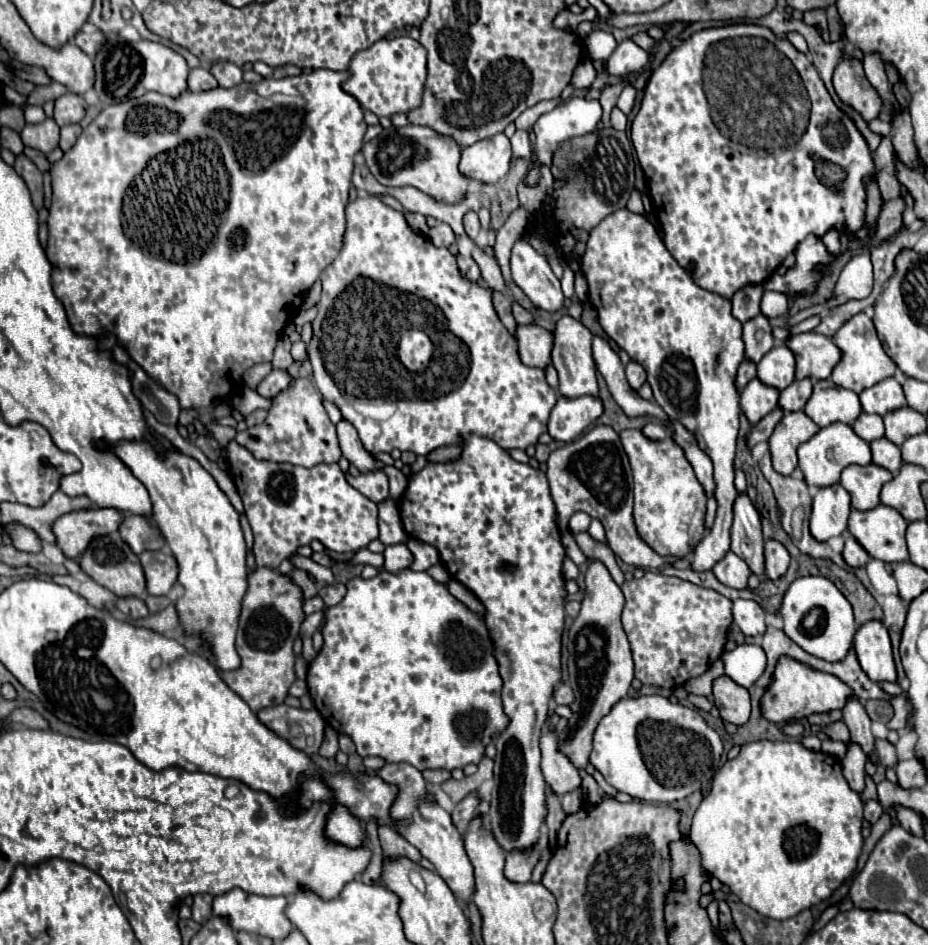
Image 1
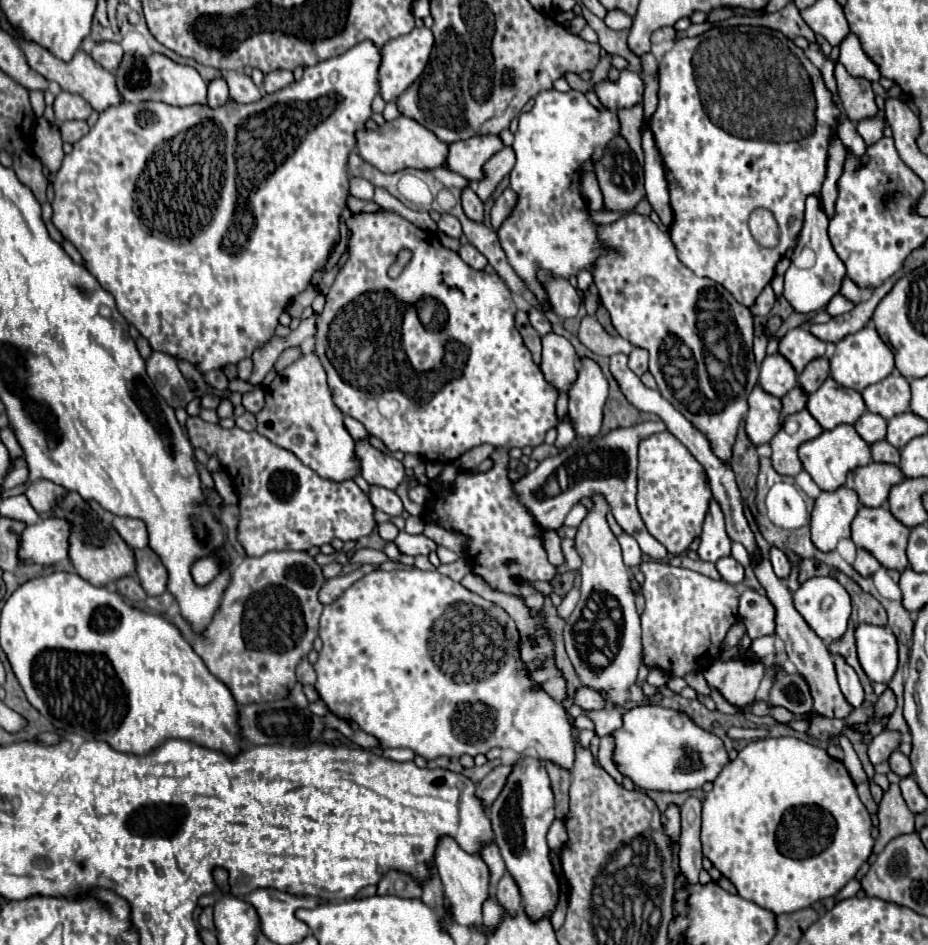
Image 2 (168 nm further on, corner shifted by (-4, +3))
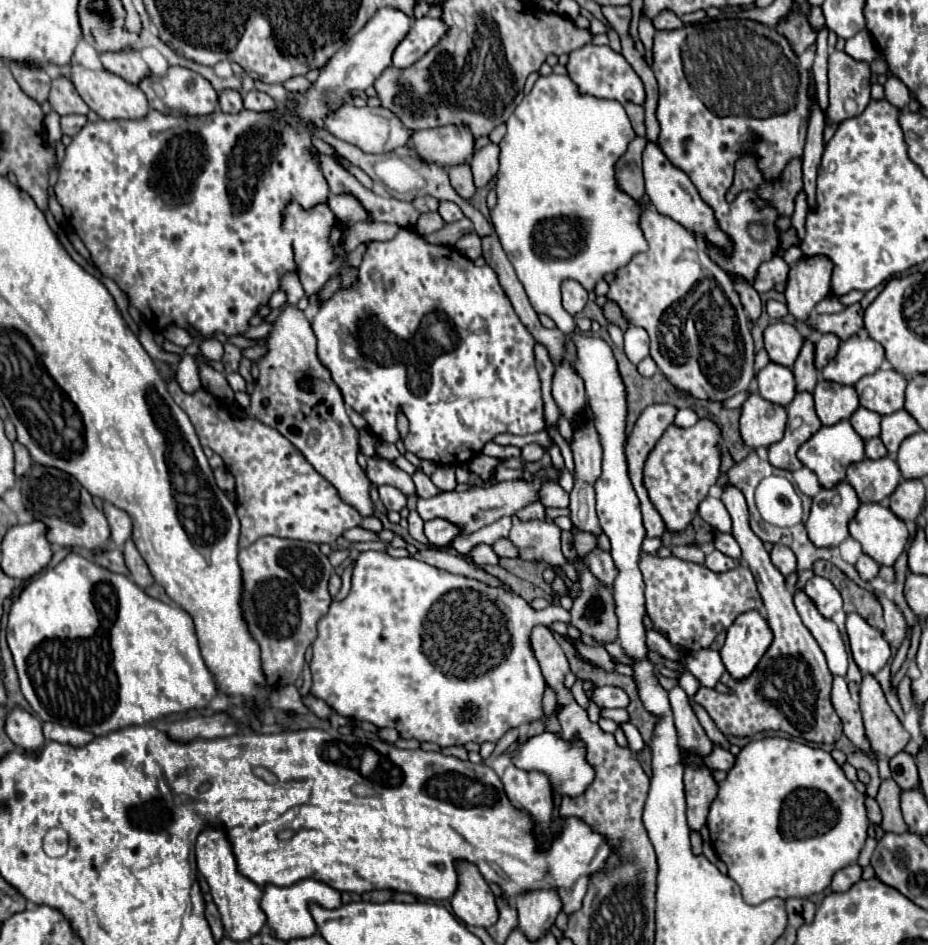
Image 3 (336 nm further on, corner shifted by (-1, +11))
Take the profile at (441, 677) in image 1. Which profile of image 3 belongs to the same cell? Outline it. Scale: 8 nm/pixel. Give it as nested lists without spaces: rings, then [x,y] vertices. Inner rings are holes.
[[[367,550],[357,556],[355,568],[353,568],[351,590],[349,590],[347,598],[341,602],[333,600],[329,606],[329,612],[317,624],[319,634],[313,642],[313,658],[311,658],[311,674],[313,674],[311,694],[325,700],[341,716],[365,720],[365,722],[375,724],[377,728],[395,728],[399,732],[399,738],[415,738],[419,742],[435,742],[441,748],[443,746],[463,746],[467,742],[477,742],[477,744],[483,744],[487,740],[497,742],[505,732],[543,718],[543,702],[541,700],[543,700],[543,692],[545,692],[545,680],[541,676],[541,668],[537,666],[537,660],[533,658],[533,652],[529,650],[529,630],[537,622],[545,622],[545,626],[551,626],[553,622],[569,622],[569,612],[561,606],[549,606],[549,608],[537,612],[521,596],[509,594],[501,588],[491,588],[491,586],[485,586],[483,582],[449,574],[435,566],[419,562],[411,556],[391,558],[385,552]]]

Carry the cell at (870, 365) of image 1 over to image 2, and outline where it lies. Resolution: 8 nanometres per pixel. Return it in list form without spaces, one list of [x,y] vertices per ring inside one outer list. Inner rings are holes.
[[[866,326],[856,334],[846,336],[844,340],[840,340],[836,344],[836,352],[830,358],[830,374],[832,378],[846,386],[852,388],[856,392],[862,392],[866,386],[876,384],[878,380],[886,378],[890,372],[894,370],[894,354],[892,350],[880,340],[878,332],[874,330],[874,326]]]

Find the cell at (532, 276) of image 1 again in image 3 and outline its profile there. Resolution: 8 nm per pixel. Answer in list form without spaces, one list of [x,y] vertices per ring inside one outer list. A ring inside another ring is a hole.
[[[563,280],[561,296],[563,296],[563,308],[571,316],[581,312],[585,302],[587,302],[587,290],[579,282],[575,282],[575,280]]]

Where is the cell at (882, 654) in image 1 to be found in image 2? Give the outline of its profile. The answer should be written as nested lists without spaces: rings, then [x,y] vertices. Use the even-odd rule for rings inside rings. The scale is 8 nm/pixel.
[[[858,624],[856,628],[858,660],[872,682],[888,684],[898,666],[896,638],[888,628]]]

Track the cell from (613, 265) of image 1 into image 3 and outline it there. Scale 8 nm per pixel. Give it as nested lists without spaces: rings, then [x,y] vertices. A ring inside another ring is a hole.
[[[655,208],[641,212],[639,226],[649,242],[649,250],[645,254],[635,254],[629,264],[615,272],[615,278],[609,282],[607,300],[617,302],[629,324],[647,330],[651,338],[651,358],[677,392],[713,402],[725,402],[739,392],[747,392],[755,380],[755,350],[749,318],[741,306],[733,280],[709,260],[705,246],[701,242],[697,244],[687,228],[659,214]]]

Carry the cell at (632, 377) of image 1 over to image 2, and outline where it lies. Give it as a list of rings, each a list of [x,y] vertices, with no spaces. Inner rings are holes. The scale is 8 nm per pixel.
[[[632,348],[628,366],[636,376],[642,376],[648,370],[648,352],[644,348]]]

